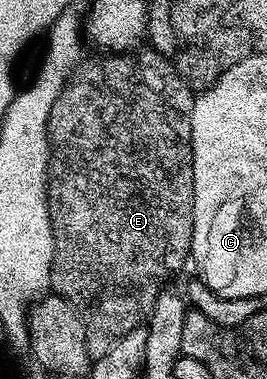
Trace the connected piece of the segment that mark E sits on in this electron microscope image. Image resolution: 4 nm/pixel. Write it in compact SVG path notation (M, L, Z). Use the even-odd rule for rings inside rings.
M144 50L141 54L132 54L136 52L124 52L119 56L108 56L112 58L100 58L93 66L84 66L76 75L73 73L71 77L64 83L64 90L58 96L58 100L54 100L54 104L50 108L50 116L48 117L48 215L52 221L52 239L54 240L54 252L52 253L52 276L50 286L54 293L62 300L70 303L76 309L76 315L80 318L80 323L84 326L84 335L88 341L89 351L103 352L109 346L119 340L123 334L137 329L147 319L152 312L152 306L156 303L156 298L161 290L165 289L168 277L175 270L180 270L189 261L192 253L192 229L194 228L194 180L192 179L192 103L194 101L193 87L189 86L179 74L176 73L176 67L171 61L168 62L156 50Z

